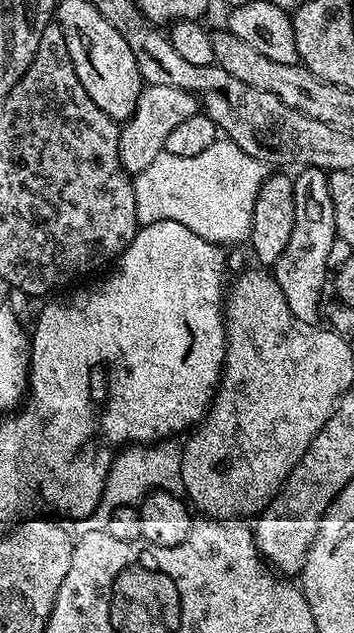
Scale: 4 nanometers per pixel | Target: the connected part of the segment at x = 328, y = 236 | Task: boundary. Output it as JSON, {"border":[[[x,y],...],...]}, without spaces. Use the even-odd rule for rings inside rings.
{"border":[[[303,168],[298,174],[293,179],[295,198],[293,229],[281,257],[272,266],[272,273],[282,294],[286,295],[286,304],[290,306],[291,313],[299,321],[316,324],[322,312],[321,294],[325,284],[326,286],[328,284],[327,262],[332,254],[334,242],[337,243],[338,240],[336,219],[332,195],[329,192],[329,175],[320,168]]]}

